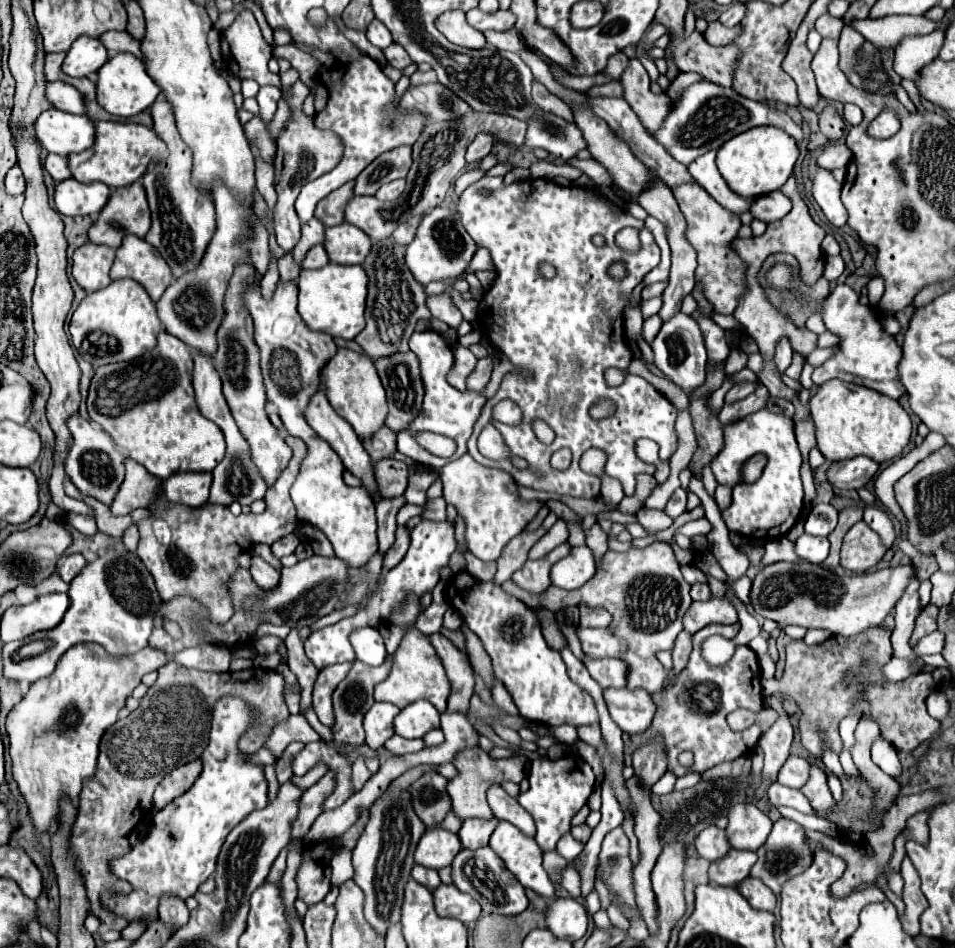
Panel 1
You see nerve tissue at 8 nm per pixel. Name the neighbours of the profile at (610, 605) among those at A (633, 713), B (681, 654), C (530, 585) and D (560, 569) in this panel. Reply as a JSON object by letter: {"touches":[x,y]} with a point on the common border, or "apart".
{"A":{"touches":[639,687]},"B":{"touches":[676,638]},"C":{"touches":[544,592]},"D":{"touches":[574,588]}}

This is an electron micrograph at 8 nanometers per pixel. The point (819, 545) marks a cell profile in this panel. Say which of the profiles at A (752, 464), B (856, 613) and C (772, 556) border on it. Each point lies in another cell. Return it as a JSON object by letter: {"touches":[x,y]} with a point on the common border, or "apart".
{"A":"apart","B":{"touches":[811,562]},"C":{"touches":[796,552]}}

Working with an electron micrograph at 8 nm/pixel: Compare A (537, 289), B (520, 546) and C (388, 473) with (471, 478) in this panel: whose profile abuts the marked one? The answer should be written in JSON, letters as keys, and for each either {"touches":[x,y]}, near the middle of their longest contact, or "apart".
{"A":{"touches":[493,467]},"B":{"touches":[507,543]},"C":"apart"}

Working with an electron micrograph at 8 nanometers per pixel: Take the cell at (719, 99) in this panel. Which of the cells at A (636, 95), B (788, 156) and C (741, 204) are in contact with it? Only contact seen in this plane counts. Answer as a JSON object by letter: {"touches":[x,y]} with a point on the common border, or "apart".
{"A":{"touches":[663,121]},"B":{"touches":[758,126]},"C":{"touches":[701,155]}}

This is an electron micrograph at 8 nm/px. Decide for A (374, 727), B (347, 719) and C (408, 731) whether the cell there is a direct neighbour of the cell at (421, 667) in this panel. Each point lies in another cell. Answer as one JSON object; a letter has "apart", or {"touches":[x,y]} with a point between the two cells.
{"A":{"touches":[390,703]},"B":{"touches":[382,680]},"C":{"touches":[426,701]}}

